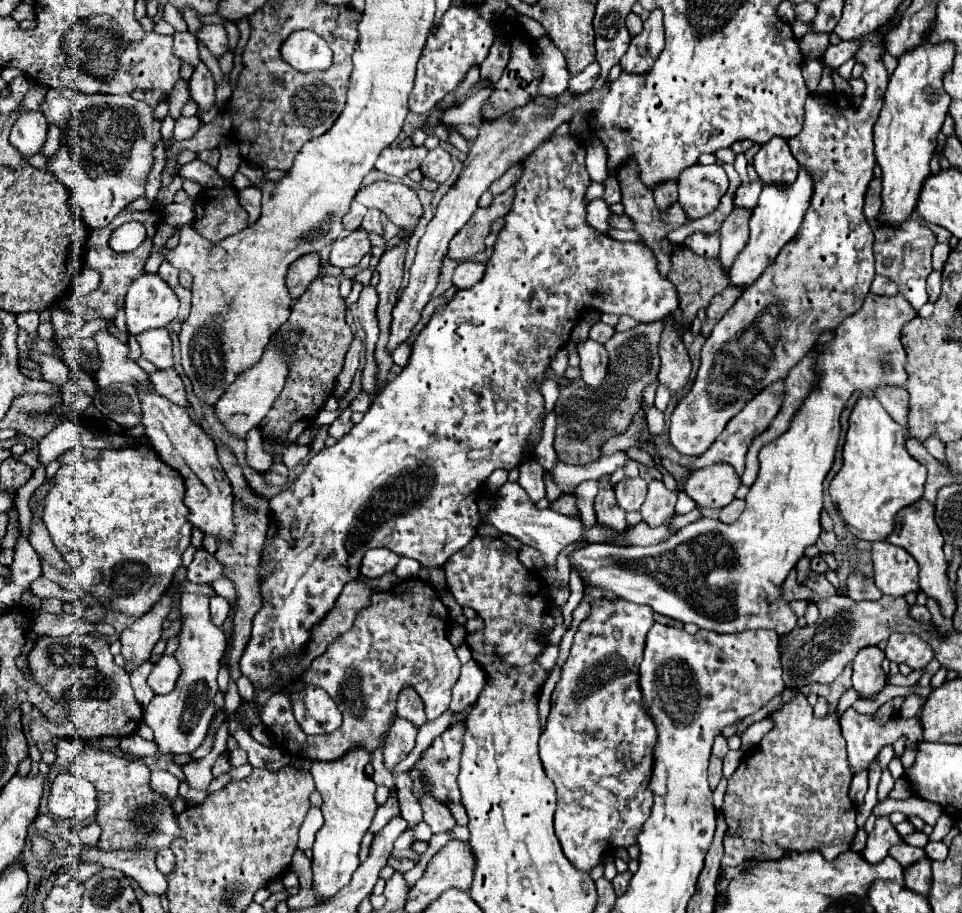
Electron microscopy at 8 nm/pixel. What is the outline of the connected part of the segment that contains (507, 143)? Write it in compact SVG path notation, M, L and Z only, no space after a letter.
M603 84L601 90L597 90L593 94L583 94L583 96L567 96L567 92L557 96L557 98L537 96L529 104L515 108L515 110L511 110L511 112L507 112L507 114L503 114L503 116L499 116L499 118L495 118L495 120L491 120L479 128L479 136L471 144L471 152L465 160L465 166L463 166L463 172L461 172L457 184L443 196L443 200L439 202L437 214L427 224L425 236L419 240L417 256L415 256L415 262L411 266L409 286L403 290L401 298L397 300L397 304L393 308L393 322L391 322L391 334L389 334L387 350L393 350L401 342L405 342L409 338L413 326L419 322L423 306L429 302L433 290L437 288L439 268L441 268L443 256L447 254L449 240L473 216L473 212L477 210L477 202L479 202L481 194L491 186L491 182L497 180L511 164L523 162L541 142L545 142L553 134L553 130L559 124L569 122L577 110L591 112L591 108L595 108L595 104L599 102L599 96L607 94L607 88L609 88L609 84Z

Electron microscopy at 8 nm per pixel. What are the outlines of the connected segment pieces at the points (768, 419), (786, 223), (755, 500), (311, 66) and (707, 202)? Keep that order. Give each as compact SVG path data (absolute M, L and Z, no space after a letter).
M777 380L777 382L773 382L771 386L767 386L763 392L759 392L759 396L755 396L737 416L733 416L733 420L729 420L729 424L725 426L725 430L721 432L721 436L709 446L709 450L691 462L691 466L687 468L689 474L695 472L695 470L701 470L701 468L705 468L705 466L729 464L729 466L733 466L735 472L741 476L741 474L743 474L743 468L745 468L745 454L747 454L747 450L749 450L753 438L759 436L761 432L765 432L765 430L769 428L769 424L773 422L773 418L775 418L777 412L781 410L783 396L785 396L785 384L783 384L783 380Z
M799 170L799 176L793 186L763 184L763 192L759 196L757 206L753 208L753 216L749 222L749 226L751 226L749 242L743 248L743 252L739 252L739 256L735 258L731 272L729 272L731 286L747 288L767 270L767 266L777 258L779 250L797 234L801 220L807 212L807 204L811 200L811 192L813 192L813 180L803 170Z
M869 294L859 308L835 330L835 338L821 346L817 352L817 378L815 388L805 398L801 410L793 416L789 432L779 436L775 442L767 444L759 452L761 470L751 486L745 502L745 512L735 524L723 524L719 520L699 518L689 526L681 528L669 540L655 546L609 546L609 544L587 544L585 548L571 554L571 566L579 570L581 578L591 586L611 588L623 600L643 604L653 608L653 612L669 616L679 622L697 624L703 630L713 630L717 634L737 634L745 630L769 628L779 636L791 632L797 624L797 614L791 610L789 602L783 600L781 586L795 564L803 558L807 546L815 544L821 534L821 510L823 510L823 480L833 466L833 456L839 440L839 416L847 398L855 392L873 392L881 384L903 386L907 382L905 362L907 354L901 346L901 328L917 316L907 306L903 296L873 296Z
M311 30L291 34L281 47L281 58L295 70L323 70L331 66L331 48Z
M695 164L681 172L677 186L679 204L687 212L689 220L697 220L719 206L719 200L727 190L727 174L721 164Z

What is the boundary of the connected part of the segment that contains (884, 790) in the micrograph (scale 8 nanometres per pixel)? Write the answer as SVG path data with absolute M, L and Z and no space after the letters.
M885 770L885 772L883 772L883 776L881 776L881 782L879 782L879 790L877 790L877 798L879 798L879 800L885 800L885 798L889 796L891 788L893 788L893 778L891 778L889 770Z

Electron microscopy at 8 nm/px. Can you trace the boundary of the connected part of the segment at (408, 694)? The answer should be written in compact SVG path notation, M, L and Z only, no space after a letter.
M405 688L399 694L399 700L397 700L397 718L405 718L413 726L417 726L417 728L421 728L427 722L425 710L423 710L423 702L421 702L421 698L417 696L417 692L413 688Z

